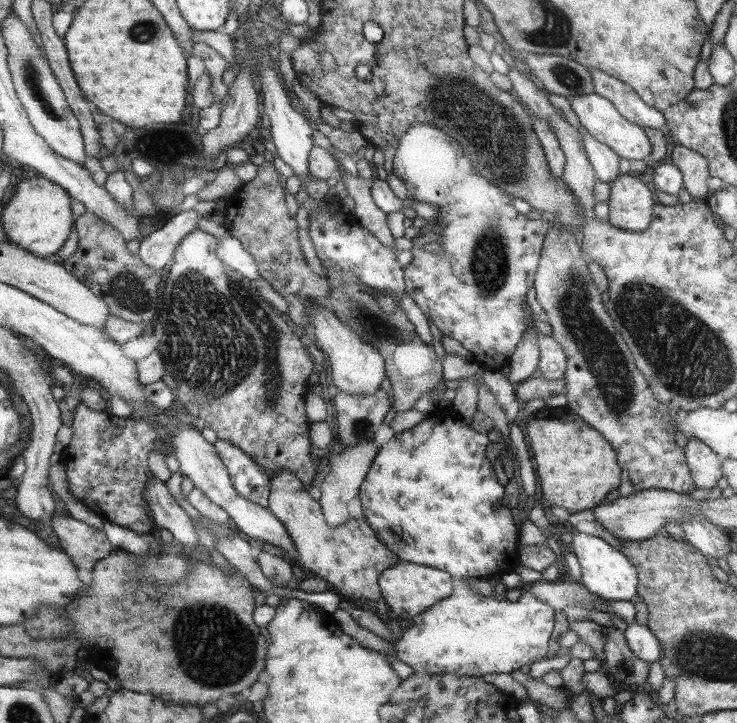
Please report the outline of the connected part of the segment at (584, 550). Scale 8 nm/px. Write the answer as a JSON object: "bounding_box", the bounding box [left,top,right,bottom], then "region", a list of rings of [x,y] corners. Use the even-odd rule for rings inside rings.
{"bounding_box":[568,532,638,600],"region":[[[573,532],[570,544],[568,551],[577,557],[581,572],[580,583],[585,589],[605,600],[633,600],[638,586],[637,571],[626,555],[599,537],[581,532]]]}

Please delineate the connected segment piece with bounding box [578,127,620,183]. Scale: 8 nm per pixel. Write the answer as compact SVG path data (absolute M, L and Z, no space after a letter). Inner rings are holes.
M579 127L580 141L586 151L586 157L593 167L596 180L610 183L619 175L619 160L616 152L613 152L608 146L595 140L586 128Z

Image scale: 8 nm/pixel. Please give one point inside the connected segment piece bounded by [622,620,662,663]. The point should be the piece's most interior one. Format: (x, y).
(639, 639)

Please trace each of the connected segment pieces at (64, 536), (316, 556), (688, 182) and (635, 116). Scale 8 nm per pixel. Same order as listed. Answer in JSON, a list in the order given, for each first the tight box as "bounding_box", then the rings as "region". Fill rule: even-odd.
[{"bounding_box":[51,513,114,572],"region":[[[56,513],[51,526],[60,540],[61,548],[74,558],[79,568],[89,572],[94,571],[98,561],[114,551],[104,529],[76,520],[69,514]]]},{"bounding_box":[267,470,400,602],"region":[[[279,470],[270,476],[267,510],[281,522],[290,534],[297,552],[297,565],[321,578],[341,599],[355,601],[365,598],[376,602],[382,598],[378,586],[379,574],[400,560],[394,551],[387,550],[363,518],[349,518],[347,522],[331,528],[322,515],[321,504],[307,493],[307,486],[294,474]]]},{"bounding_box":[669,145,710,198],"region":[[[675,145],[671,148],[669,158],[682,173],[682,189],[685,189],[693,198],[705,198],[710,192],[708,183],[708,162],[694,150]]]},{"bounding_box":[587,68,665,135],"region":[[[587,68],[587,70],[589,70],[592,78],[594,94],[609,99],[611,104],[618,110],[618,113],[623,114],[628,121],[639,126],[655,128],[660,130],[663,135],[665,134],[662,113],[646,106],[628,84],[596,68]]]}]

